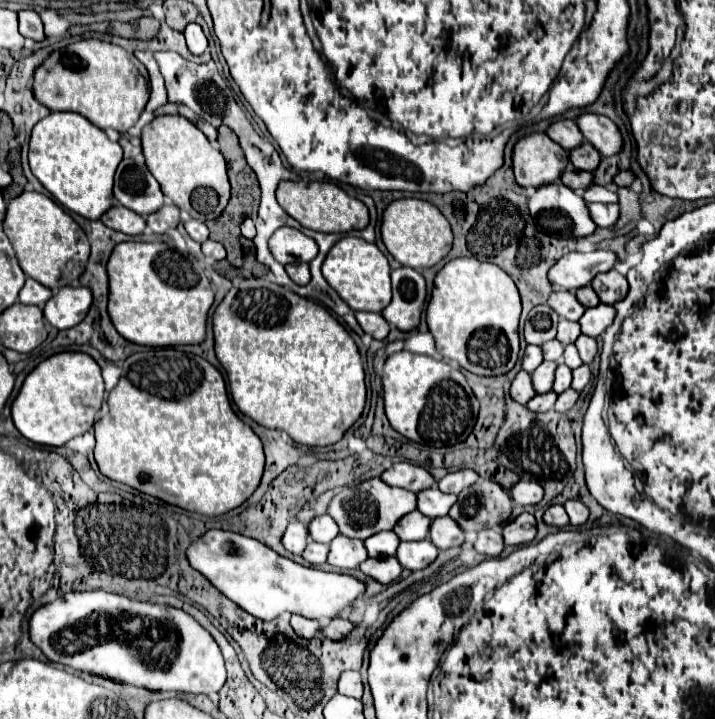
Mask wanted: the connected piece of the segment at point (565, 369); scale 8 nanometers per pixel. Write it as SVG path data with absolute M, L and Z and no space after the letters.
M559 362L559 368L557 368L557 372L555 372L555 384L553 384L553 390L557 392L557 394L561 394L563 390L567 390L569 386L571 386L571 368L569 366L565 366L563 362Z

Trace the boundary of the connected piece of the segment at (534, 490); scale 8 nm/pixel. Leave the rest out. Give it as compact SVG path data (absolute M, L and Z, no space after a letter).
M521 480L511 488L511 496L513 496L513 502L521 504L521 506L539 504L543 500L543 486L535 480L531 480L531 482Z

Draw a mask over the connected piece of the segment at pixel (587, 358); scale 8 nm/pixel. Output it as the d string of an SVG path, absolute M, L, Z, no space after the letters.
M581 334L579 340L575 342L575 346L577 346L577 350L579 350L581 360L587 362L587 364L591 364L593 358L595 358L595 354L597 354L597 342L595 342L595 338Z

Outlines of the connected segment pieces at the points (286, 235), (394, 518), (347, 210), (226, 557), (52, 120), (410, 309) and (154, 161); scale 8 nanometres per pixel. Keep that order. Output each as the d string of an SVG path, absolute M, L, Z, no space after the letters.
M281 226L271 236L269 248L271 248L275 260L283 266L291 264L291 262L311 262L317 256L315 240L289 226Z
M371 478L371 480L365 480L365 482L355 484L355 486L345 486L331 500L327 514L331 518L335 518L335 522L339 524L339 530L341 530L343 536L365 540L367 536L373 536L377 532L393 530L393 526L405 514L413 512L415 508L417 508L417 494L413 494L409 490L403 490L403 488L389 486L381 478Z
M281 182L277 188L277 200L281 208L301 226L317 232L345 234L349 230L363 230L369 224L367 206L361 200L351 198L333 182Z
M207 530L187 548L187 558L225 598L259 620L273 620L283 612L291 612L327 624L343 610L351 608L365 592L365 582L349 574L323 572L313 566L297 564L279 556L259 540L229 530Z
M51 112L39 124L35 124L29 144L29 166L35 178L71 212L89 220L99 220L113 206L113 176L123 160L123 148L119 142L107 138L107 134L93 126L87 118L75 112Z
M405 266L393 270L391 280L393 300L381 314L391 326L403 332L411 332L419 326L421 320L421 310L427 298L427 282L421 272Z
M157 116L143 128L141 142L149 172L157 178L163 194L175 206L187 210L191 218L199 218L203 222L221 216L231 198L227 162L195 124L183 116Z

